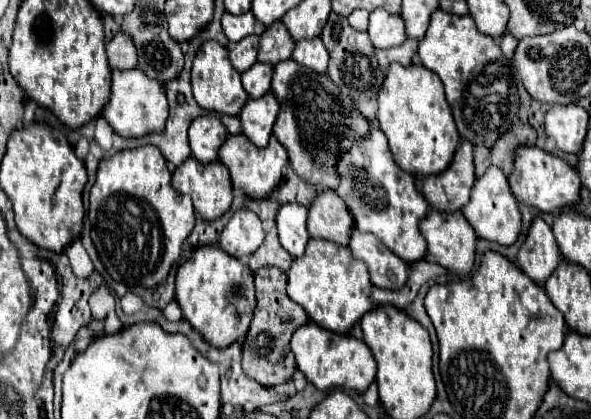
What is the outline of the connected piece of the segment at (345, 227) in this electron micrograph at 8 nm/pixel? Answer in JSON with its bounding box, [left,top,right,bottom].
[308,191,352,245]

